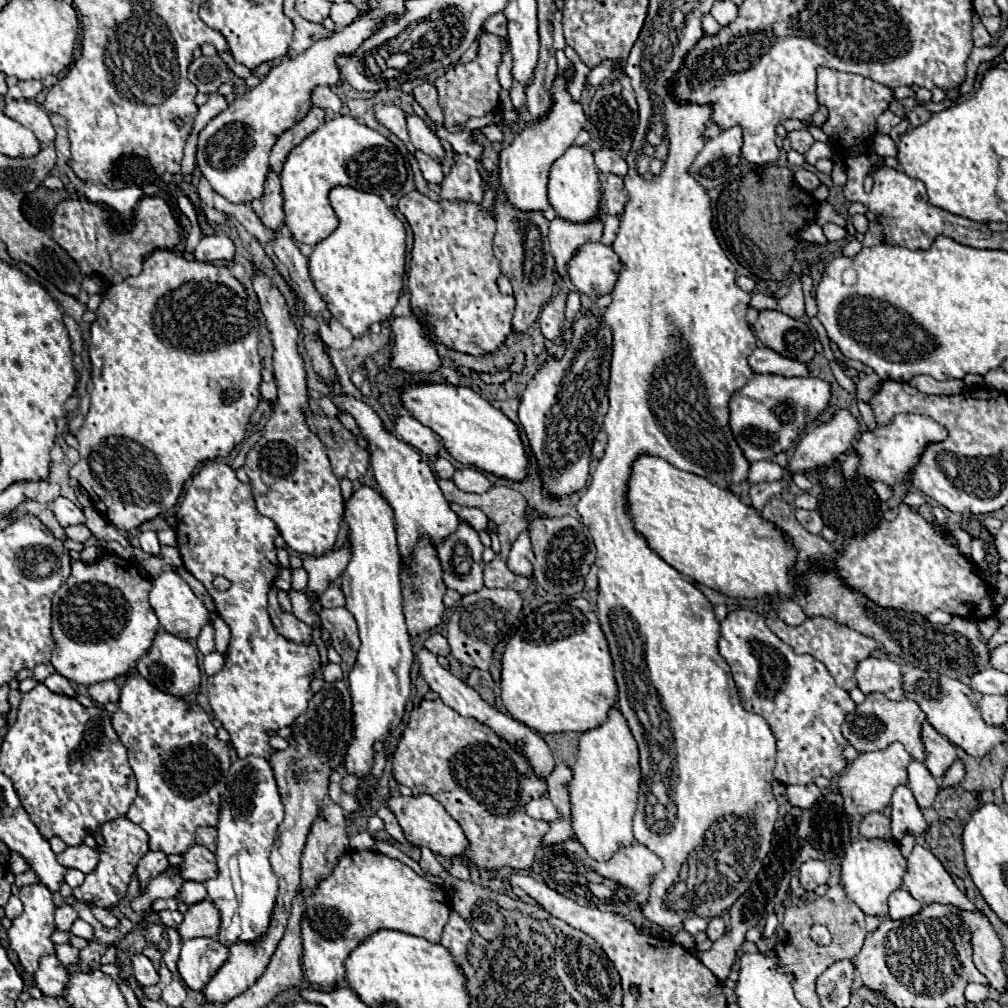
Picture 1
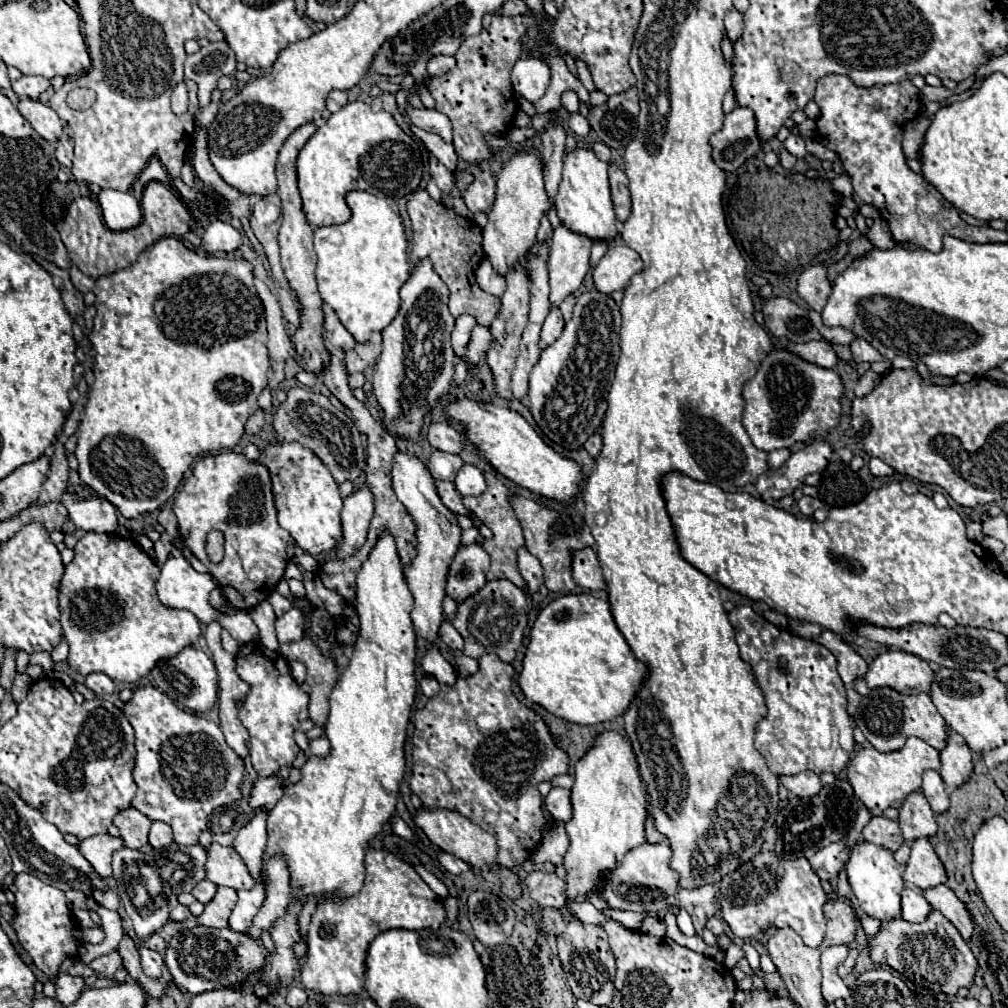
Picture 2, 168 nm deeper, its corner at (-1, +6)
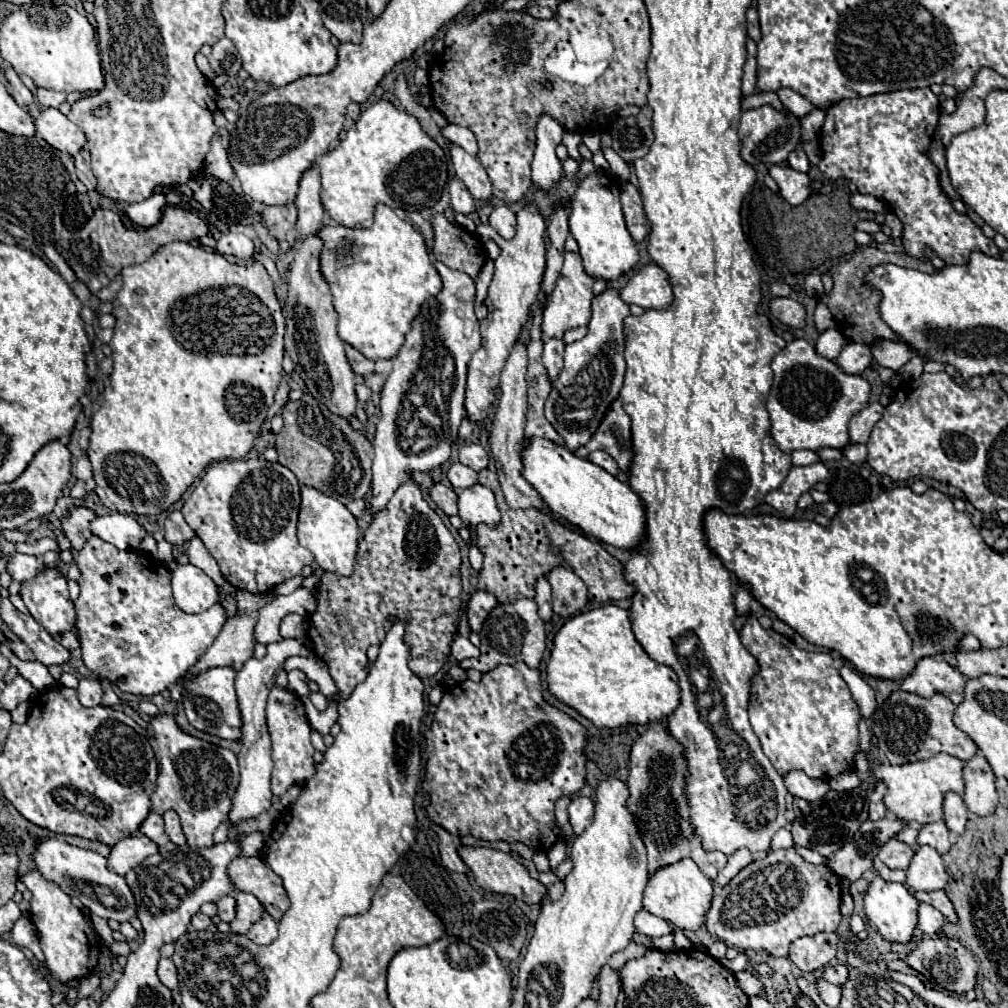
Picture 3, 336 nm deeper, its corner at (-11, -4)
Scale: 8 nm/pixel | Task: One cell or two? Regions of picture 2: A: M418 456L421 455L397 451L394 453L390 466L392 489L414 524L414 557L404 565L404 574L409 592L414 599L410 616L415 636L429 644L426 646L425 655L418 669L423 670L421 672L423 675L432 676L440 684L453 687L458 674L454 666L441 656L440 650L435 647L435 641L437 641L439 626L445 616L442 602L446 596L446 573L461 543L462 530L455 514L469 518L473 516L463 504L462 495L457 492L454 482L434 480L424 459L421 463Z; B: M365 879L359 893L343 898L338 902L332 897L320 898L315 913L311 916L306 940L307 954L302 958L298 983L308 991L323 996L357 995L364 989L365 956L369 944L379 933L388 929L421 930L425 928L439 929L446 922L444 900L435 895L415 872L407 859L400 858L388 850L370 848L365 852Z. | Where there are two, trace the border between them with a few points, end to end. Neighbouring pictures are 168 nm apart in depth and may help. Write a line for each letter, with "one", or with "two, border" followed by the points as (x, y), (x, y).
A: two, border (435, 480), (434, 484), (440, 500), (454, 514)
B: one

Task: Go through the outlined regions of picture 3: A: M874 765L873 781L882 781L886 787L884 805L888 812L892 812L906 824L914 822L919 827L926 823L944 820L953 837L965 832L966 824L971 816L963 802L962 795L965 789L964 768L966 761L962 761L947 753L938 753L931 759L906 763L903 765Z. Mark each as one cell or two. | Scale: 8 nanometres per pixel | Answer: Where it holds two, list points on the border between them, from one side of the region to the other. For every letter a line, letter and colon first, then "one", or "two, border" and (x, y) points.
A: two, border (961, 796), (954, 791), (949, 791), (944, 796), (942, 805), (944, 819)

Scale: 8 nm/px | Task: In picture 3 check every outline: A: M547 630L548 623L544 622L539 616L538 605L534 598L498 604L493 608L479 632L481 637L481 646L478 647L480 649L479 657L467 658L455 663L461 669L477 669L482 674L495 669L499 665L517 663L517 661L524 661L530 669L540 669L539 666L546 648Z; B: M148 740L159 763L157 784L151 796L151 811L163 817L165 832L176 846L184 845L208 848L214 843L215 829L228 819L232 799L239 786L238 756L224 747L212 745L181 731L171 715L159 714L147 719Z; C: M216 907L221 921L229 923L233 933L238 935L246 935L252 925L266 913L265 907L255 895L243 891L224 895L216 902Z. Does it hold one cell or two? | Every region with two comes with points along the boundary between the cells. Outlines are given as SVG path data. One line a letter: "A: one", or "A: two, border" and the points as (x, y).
A: one
B: two, border (162, 816), (168, 809), (173, 809), (176, 812), (186, 844)
C: two, border (233, 895), (235, 899), (235, 915), (231, 923)

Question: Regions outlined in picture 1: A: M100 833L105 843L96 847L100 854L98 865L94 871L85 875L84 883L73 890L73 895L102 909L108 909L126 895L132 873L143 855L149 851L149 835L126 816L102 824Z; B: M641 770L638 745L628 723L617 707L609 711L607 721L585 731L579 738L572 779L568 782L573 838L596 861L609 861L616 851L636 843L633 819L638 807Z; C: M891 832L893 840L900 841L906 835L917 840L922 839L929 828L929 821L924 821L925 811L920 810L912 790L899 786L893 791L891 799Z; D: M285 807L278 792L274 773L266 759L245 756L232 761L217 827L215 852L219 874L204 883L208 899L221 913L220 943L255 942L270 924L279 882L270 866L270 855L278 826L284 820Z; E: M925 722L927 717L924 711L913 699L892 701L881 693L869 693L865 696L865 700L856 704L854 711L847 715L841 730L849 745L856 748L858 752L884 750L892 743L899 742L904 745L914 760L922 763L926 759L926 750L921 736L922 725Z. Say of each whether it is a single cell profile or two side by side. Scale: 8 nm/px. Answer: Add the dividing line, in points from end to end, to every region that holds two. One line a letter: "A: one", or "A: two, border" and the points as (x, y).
A: one
B: one
C: one
D: one
E: one

